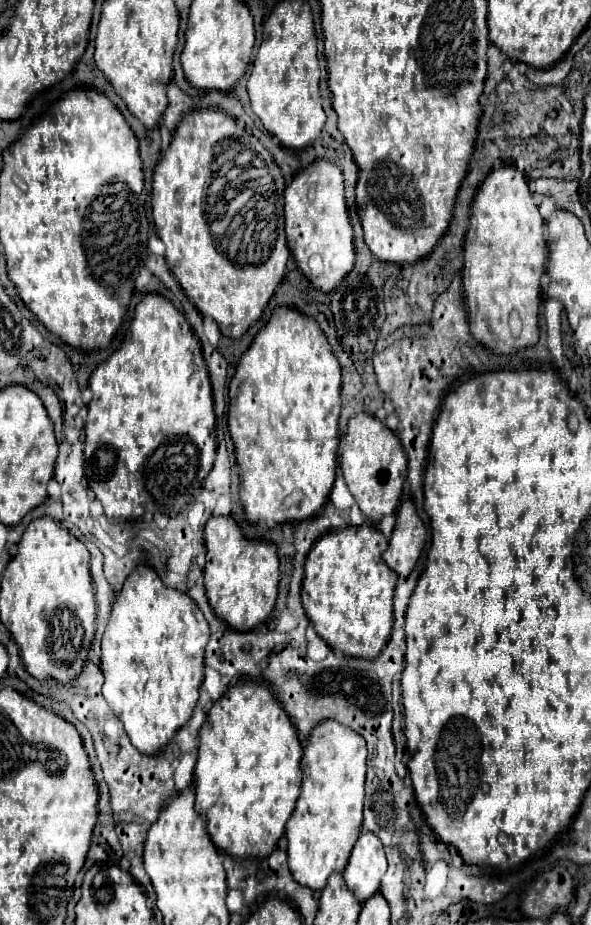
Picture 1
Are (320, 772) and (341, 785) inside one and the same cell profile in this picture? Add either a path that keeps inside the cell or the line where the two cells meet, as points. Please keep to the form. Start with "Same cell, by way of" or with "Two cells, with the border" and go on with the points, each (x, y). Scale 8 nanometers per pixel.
Same cell, by way of (330, 777)

